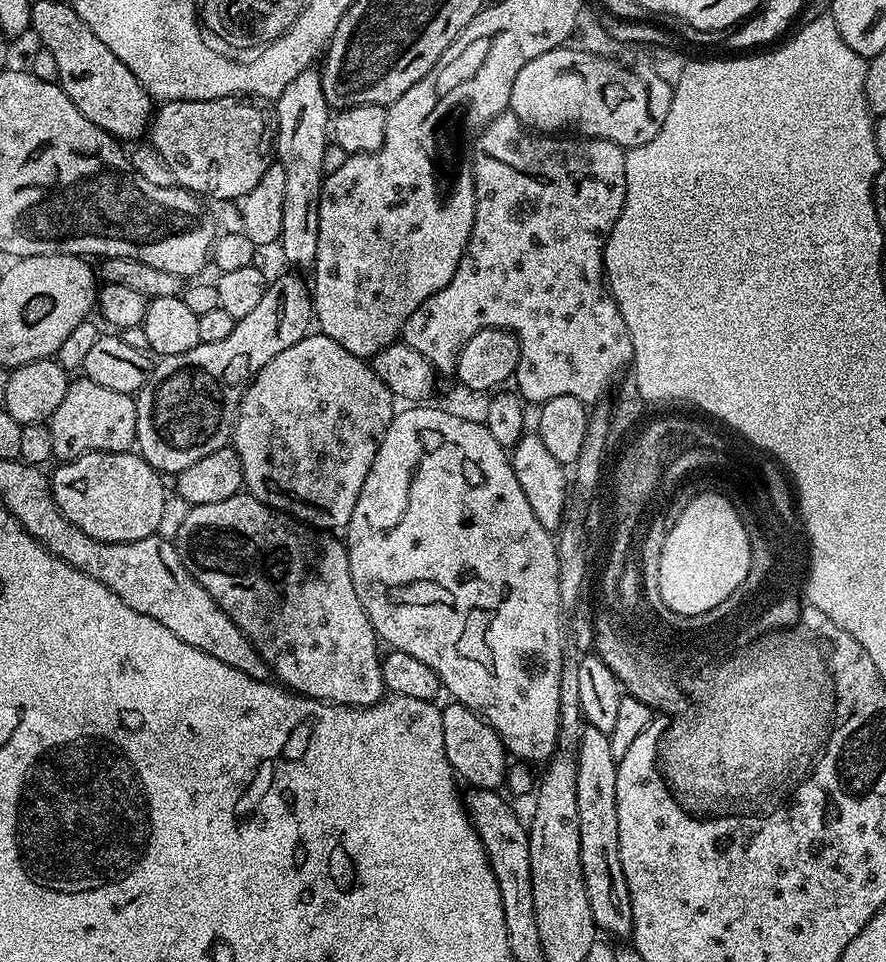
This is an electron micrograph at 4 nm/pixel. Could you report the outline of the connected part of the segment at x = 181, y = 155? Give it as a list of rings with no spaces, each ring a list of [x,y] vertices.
[[[223,96],[213,100],[169,100],[155,109],[150,121],[150,137],[160,160],[172,171],[177,185],[201,197],[213,196],[216,200],[239,201],[254,186],[262,174],[274,163],[276,125],[271,111],[252,98]]]

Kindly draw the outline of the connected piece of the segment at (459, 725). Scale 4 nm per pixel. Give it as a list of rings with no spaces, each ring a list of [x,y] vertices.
[[[448,702],[442,708],[442,734],[446,746],[446,758],[453,772],[465,785],[474,788],[499,789],[504,783],[504,772],[510,763],[509,753],[502,738],[492,729],[491,724],[481,720],[477,712],[472,712],[464,704]]]

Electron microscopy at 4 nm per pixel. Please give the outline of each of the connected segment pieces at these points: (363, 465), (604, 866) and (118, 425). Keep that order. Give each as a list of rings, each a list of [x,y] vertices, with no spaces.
[[[309,334],[302,337],[294,346],[286,346],[282,354],[274,354],[262,370],[252,379],[240,403],[240,417],[236,420],[236,429],[232,432],[231,443],[240,455],[244,467],[244,488],[256,496],[264,504],[295,516],[297,520],[317,530],[344,530],[350,522],[350,514],[354,514],[354,506],[358,502],[358,494],[362,494],[362,482],[366,482],[366,474],[370,474],[370,466],[374,463],[374,454],[378,454],[378,446],[382,442],[382,434],[390,426],[394,415],[394,397],[392,391],[374,374],[371,363],[363,356],[350,354],[350,350],[338,346],[334,338],[323,334]]]
[[[585,725],[577,752],[578,832],[581,839],[583,881],[597,929],[614,935],[631,935],[632,908],[629,888],[618,857],[617,763],[609,735]]]
[[[87,378],[73,379],[66,398],[54,410],[50,427],[54,434],[54,457],[63,462],[84,452],[126,452],[136,443],[136,402],[129,393],[106,390]]]

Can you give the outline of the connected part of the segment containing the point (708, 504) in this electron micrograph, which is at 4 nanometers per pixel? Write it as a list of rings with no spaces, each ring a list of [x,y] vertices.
[[[696,500],[696,508],[688,508],[688,516],[681,514],[672,531],[672,540],[665,540],[658,563],[658,590],[662,602],[678,615],[698,615],[716,604],[720,596],[728,597],[728,588],[736,587],[736,580],[746,582],[744,576],[744,532],[736,532],[736,516],[728,516],[728,508],[720,508],[720,500]]]

